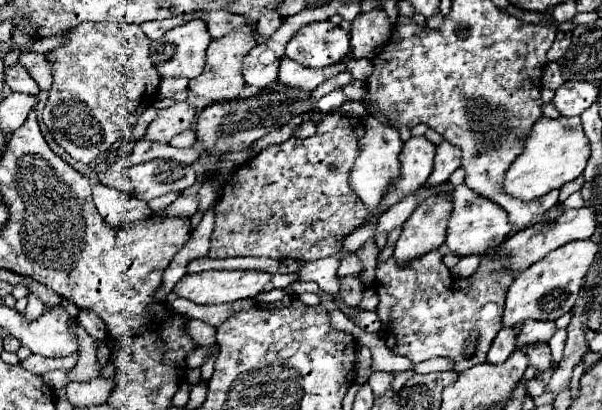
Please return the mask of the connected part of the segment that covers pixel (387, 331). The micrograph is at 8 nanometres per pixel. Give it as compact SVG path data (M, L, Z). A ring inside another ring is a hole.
M433 250L431 254L425 254L403 266L397 266L393 258L377 264L375 290L379 294L379 334L385 338L385 344L393 354L407 356L413 364L435 356L445 356L457 362L457 372L463 372L475 364L485 362L485 354L493 338L503 328L501 316L505 294L517 274L507 270L509 258L483 256L481 264L469 278L455 278L453 274L445 274L441 270L442 259L442 254ZM471 332L477 334L477 344L475 352L467 358L465 342L469 340Z

